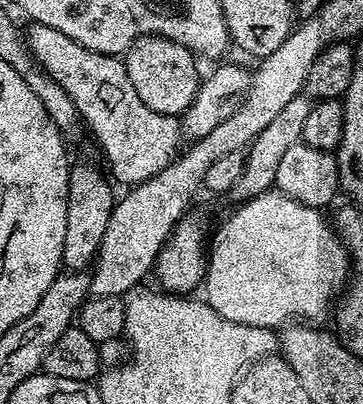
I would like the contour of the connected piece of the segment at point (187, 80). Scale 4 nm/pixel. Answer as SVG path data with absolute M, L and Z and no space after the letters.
M142 35L126 52L123 60L134 90L138 97L142 97L145 105L150 105L154 113L183 116L186 108L194 101L202 78L202 71L196 68L197 56L190 49L161 35Z

